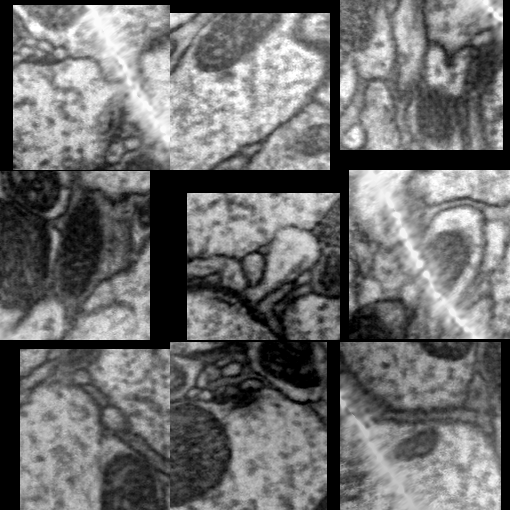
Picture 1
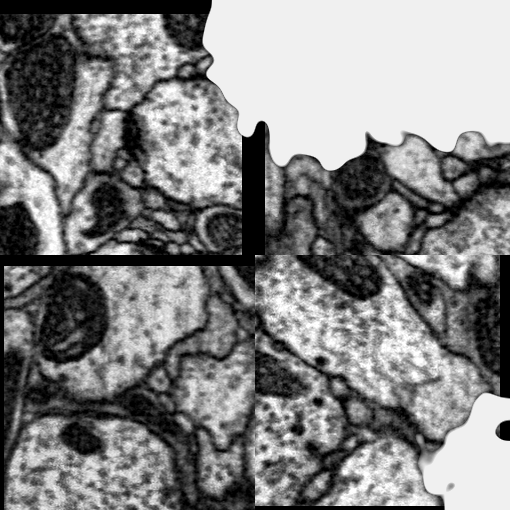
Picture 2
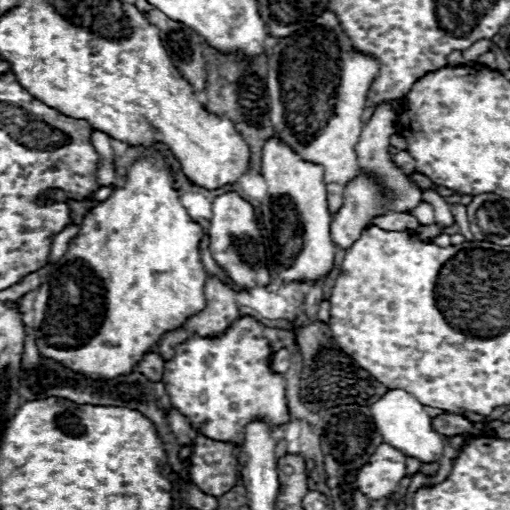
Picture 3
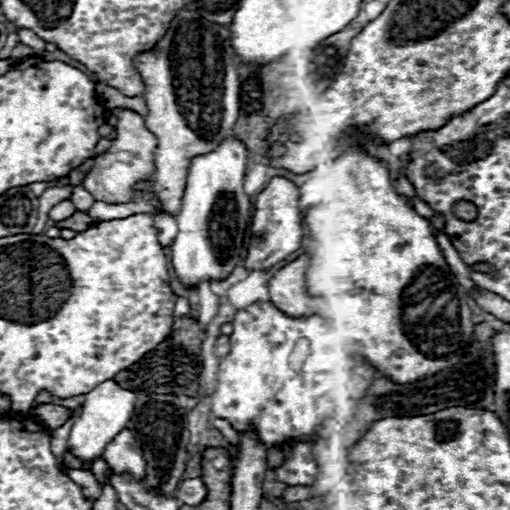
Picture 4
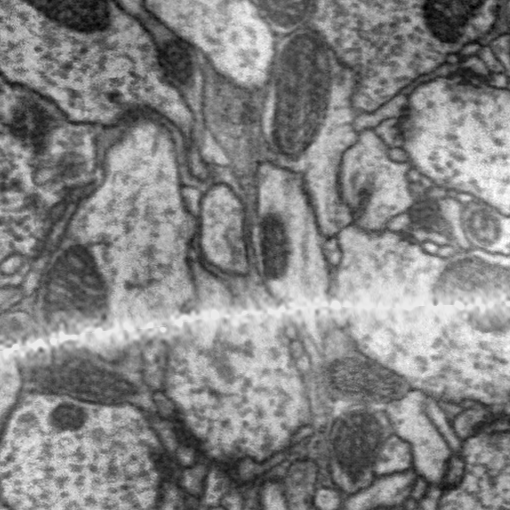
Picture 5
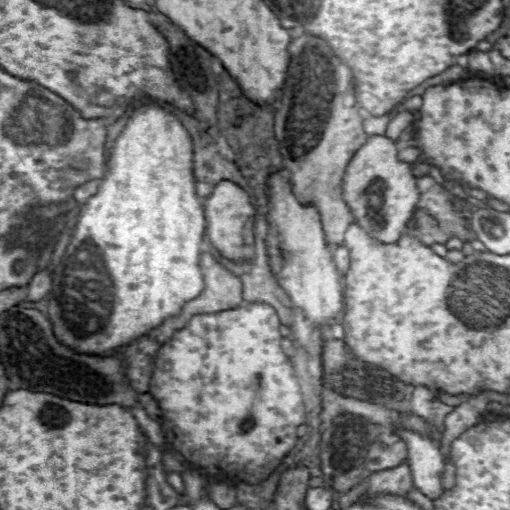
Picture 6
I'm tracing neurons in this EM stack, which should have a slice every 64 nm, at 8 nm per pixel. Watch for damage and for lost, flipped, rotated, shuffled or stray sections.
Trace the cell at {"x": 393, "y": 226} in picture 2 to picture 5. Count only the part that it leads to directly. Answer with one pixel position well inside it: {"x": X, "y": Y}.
{"x": 396, "y": 455}

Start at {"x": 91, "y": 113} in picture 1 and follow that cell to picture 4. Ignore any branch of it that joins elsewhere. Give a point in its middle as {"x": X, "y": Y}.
{"x": 38, "y": 122}

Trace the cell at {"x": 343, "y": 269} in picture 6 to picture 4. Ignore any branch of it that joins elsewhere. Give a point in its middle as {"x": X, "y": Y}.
{"x": 165, "y": 225}

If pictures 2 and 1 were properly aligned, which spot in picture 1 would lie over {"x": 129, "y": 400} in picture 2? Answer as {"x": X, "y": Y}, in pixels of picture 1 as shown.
{"x": 379, "y": 400}

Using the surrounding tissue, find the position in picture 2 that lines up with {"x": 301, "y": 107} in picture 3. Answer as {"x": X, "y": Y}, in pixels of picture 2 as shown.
{"x": 32, "y": 120}

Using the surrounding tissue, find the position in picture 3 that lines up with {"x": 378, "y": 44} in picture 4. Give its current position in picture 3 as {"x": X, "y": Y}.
{"x": 132, "y": 34}

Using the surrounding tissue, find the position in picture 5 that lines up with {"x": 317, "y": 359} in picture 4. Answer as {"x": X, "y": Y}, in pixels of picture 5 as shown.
{"x": 202, "y": 368}

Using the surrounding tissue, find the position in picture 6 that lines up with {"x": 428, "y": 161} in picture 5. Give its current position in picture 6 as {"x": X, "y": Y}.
{"x": 437, "y": 159}

